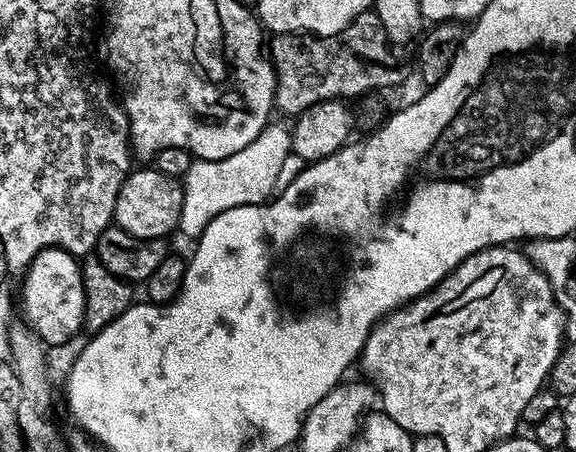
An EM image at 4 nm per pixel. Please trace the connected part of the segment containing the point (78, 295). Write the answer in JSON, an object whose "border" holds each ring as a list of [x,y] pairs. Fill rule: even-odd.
{"border":[[[44,249],[35,255],[35,259],[24,270],[25,282],[21,285],[21,313],[25,316],[24,324],[36,336],[45,342],[46,346],[65,345],[77,332],[82,332],[85,324],[85,288],[83,275],[78,258],[65,249]]]}

